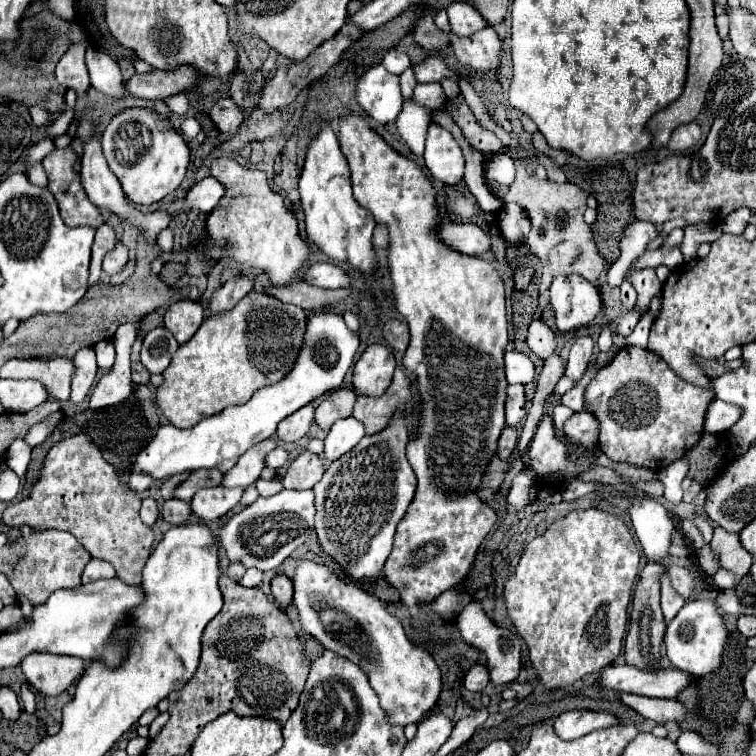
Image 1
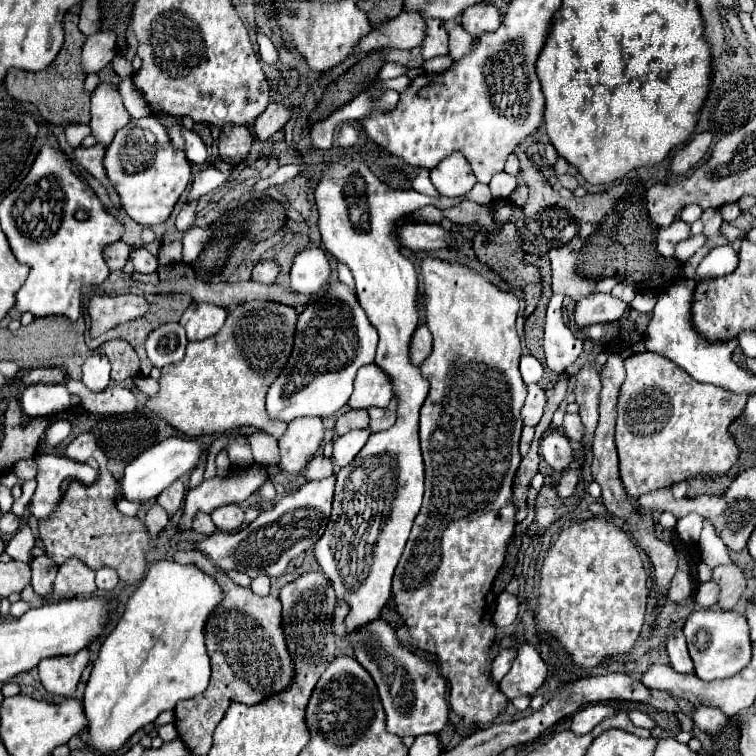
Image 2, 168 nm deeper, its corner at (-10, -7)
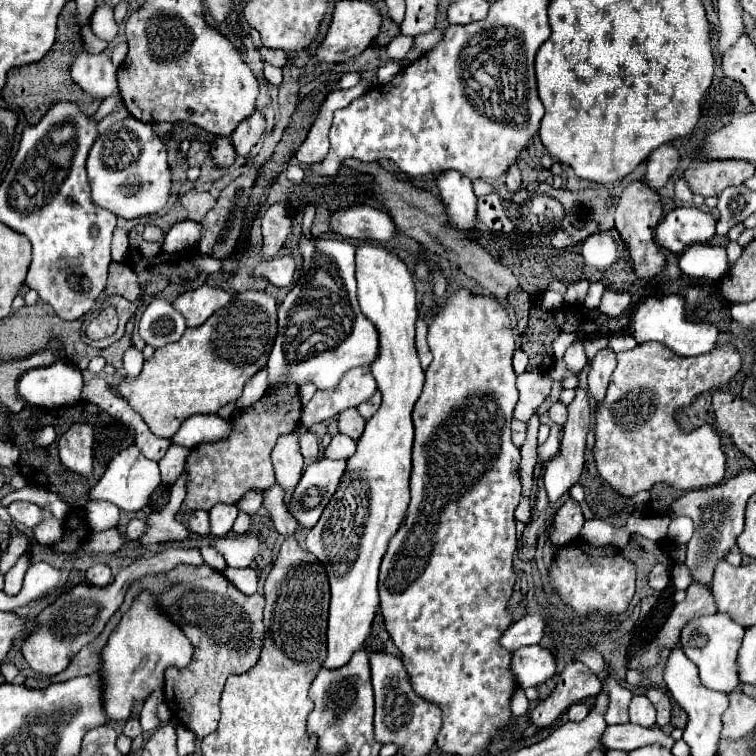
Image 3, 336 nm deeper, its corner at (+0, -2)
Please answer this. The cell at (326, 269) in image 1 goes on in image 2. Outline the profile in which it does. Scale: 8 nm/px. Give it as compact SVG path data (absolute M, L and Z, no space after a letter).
M305 248L295 254L289 288L299 294L319 294L331 280L331 266L321 248Z

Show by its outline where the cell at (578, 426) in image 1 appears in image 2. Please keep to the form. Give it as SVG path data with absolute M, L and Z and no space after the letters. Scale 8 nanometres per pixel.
M565 414L563 418L563 432L569 440L575 440L579 442L583 438L583 424L581 424L581 418L577 414Z

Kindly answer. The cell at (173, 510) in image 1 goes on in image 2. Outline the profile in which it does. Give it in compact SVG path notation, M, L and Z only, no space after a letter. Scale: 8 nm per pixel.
M199 512L199 514L195 516L195 520L193 520L193 530L197 530L199 534L207 534L207 536L213 534L213 532L217 532L211 516L209 516L209 514L203 514L203 512Z

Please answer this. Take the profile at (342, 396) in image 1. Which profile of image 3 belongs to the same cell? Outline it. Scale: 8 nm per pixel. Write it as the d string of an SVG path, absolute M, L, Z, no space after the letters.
M345 409L339 413L339 419L337 419L337 427L339 427L339 433L345 433L349 435L351 439L359 439L361 433L363 433L363 427L365 427L365 419L361 419L361 415L357 413L357 409Z

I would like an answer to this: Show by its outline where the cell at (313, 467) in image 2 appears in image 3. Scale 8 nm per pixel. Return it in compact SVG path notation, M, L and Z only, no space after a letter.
M309 431L301 437L301 453L307 461L315 461L317 459L317 453L319 453L319 441L317 437Z

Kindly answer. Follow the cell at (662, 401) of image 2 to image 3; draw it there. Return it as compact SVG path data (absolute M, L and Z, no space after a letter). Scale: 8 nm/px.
M641 343L631 351L619 353L617 369L611 375L607 395L603 403L595 409L593 457L603 481L627 497L633 497L641 491L649 491L657 483L667 483L681 491L717 485L725 475L725 453L721 449L721 439L715 427L701 425L691 433L683 433L675 421L675 411L689 407L693 399L705 391L719 391L737 375L739 369L741 359L731 345L717 347L717 351L711 351L709 355L689 359L675 355L661 343Z

